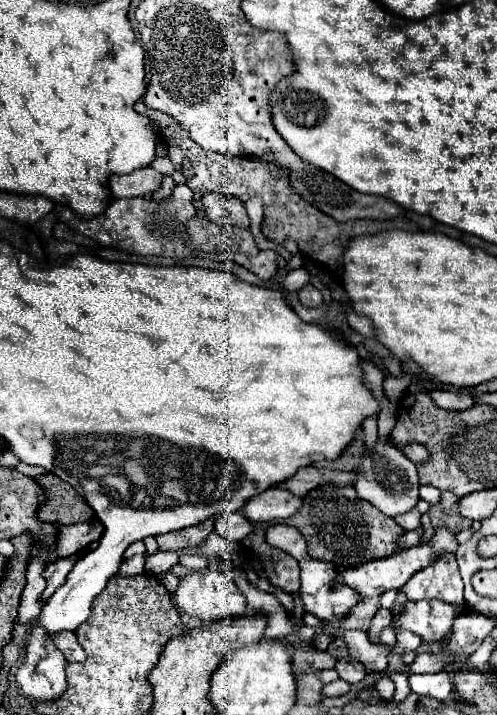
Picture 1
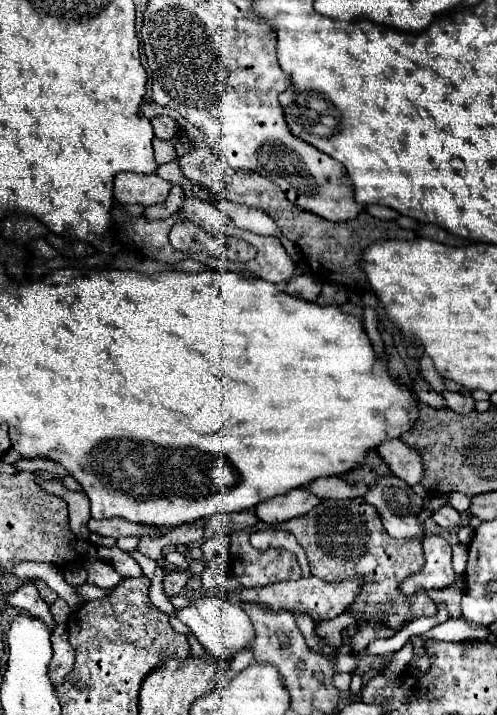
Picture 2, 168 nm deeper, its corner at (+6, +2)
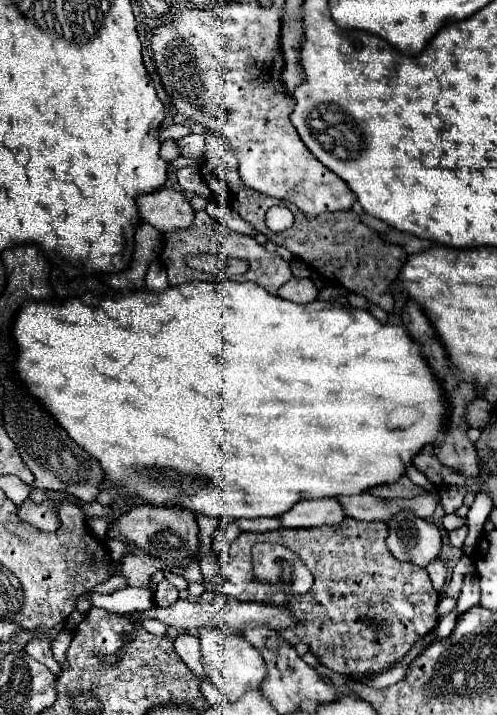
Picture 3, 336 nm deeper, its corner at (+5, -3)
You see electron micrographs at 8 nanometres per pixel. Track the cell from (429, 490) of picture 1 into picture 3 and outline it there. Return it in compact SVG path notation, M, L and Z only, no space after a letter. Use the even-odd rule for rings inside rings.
M438 559L438 561L434 561L434 565L430 565L426 571L428 571L430 579L432 579L434 589L440 593L440 591L444 589L444 583L446 583L446 565L442 563L442 559Z

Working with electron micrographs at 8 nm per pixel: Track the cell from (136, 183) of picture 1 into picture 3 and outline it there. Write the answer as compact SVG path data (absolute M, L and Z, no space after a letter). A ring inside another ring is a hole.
M160 189L140 195L136 201L142 221L150 223L160 233L188 229L194 223L194 209L182 191Z

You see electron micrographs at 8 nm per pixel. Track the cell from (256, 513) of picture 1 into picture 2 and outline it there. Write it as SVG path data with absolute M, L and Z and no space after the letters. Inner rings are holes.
M293 488L283 496L273 496L273 498L259 502L253 508L253 512L257 514L259 520L267 524L279 524L283 520L307 514L317 504L319 504L317 496L307 492L305 488Z

